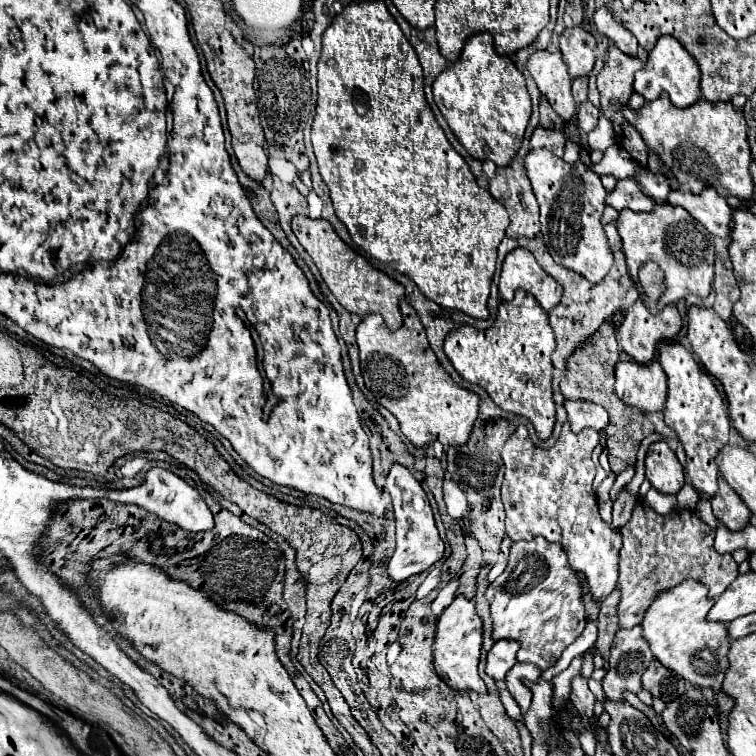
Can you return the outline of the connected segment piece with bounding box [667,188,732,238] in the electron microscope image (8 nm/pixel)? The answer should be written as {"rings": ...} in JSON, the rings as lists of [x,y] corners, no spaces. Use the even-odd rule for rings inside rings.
{"rings":[[[708,188],[700,194],[688,190],[676,190],[668,194],[667,201],[672,206],[682,206],[692,218],[706,226],[706,230],[720,238],[730,238],[732,232],[732,208],[726,198],[718,196],[716,190]]]}

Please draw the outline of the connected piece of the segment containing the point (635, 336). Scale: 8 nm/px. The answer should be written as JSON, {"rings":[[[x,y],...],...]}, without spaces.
{"rings":[[[636,300],[624,314],[618,326],[618,344],[636,362],[650,362],[656,354],[656,346],[662,340],[674,338],[682,328],[682,318],[674,304],[666,306],[658,314],[650,314],[642,300]]]}

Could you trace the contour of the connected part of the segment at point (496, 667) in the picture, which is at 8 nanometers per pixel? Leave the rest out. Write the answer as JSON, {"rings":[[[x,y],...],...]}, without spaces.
{"rings":[[[498,640],[488,652],[486,658],[486,674],[494,680],[504,680],[506,672],[516,664],[516,652],[520,644],[512,640]]]}

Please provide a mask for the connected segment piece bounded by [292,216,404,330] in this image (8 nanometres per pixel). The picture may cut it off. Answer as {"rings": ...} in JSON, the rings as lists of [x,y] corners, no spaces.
{"rings":[[[306,216],[292,220],[292,230],[302,244],[302,248],[312,256],[316,268],[320,270],[326,286],[334,294],[334,298],[352,314],[380,314],[390,330],[398,330],[402,326],[400,314],[400,298],[404,296],[404,286],[388,278],[384,272],[372,268],[364,256],[354,252],[340,236],[334,232],[332,224],[324,218],[312,220]]]}

